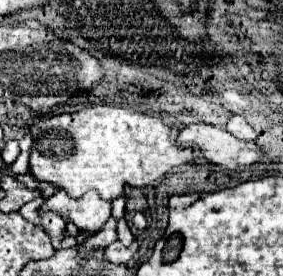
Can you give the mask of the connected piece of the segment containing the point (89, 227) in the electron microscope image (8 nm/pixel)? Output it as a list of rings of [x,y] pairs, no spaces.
[[[58,189],[58,193],[44,201],[40,213],[56,213],[66,223],[72,221],[82,233],[98,233],[110,219],[110,209],[110,201],[100,199],[94,189],[78,199],[70,199],[64,189]]]

